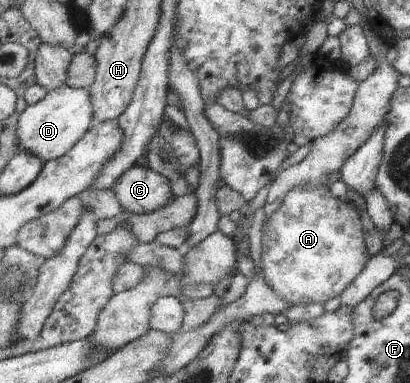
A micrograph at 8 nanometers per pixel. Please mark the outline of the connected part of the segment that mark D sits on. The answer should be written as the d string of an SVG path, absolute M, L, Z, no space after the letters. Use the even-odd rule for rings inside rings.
M63 86L59 90L48 92L48 95L37 104L27 105L19 116L17 138L19 151L31 152L50 165L56 158L65 156L91 130L93 124L93 104L88 89L76 89Z

